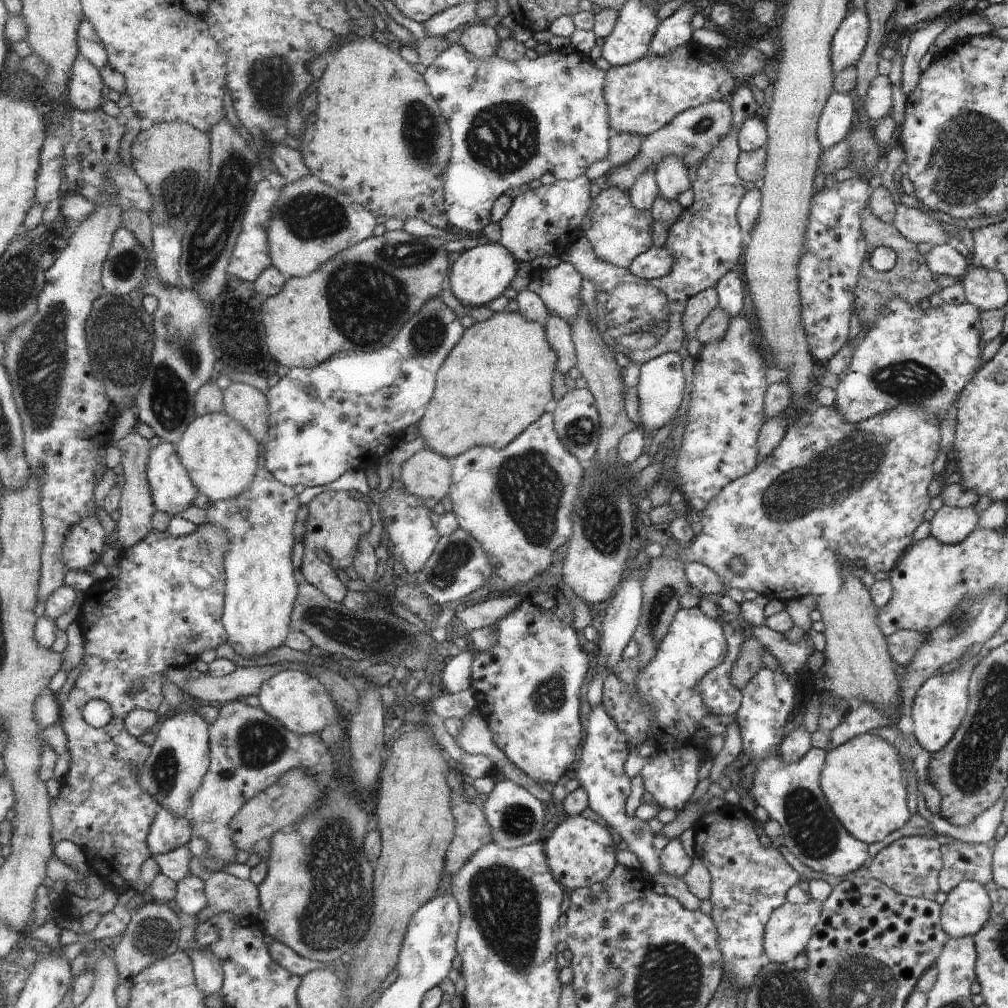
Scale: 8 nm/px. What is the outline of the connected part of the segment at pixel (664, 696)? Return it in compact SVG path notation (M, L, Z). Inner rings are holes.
M699 606L681 609L657 658L640 672L634 685L626 684L614 673L607 674L604 704L616 718L620 729L630 736L633 748L638 749L650 734L656 738L657 750L641 774L646 790L666 809L680 812L687 808L698 782L700 756L706 754L704 742L712 734L724 736L733 719L712 715L699 690L700 680L724 661L724 634L722 626L706 616ZM646 702L650 703L652 712L644 706ZM692 746L698 750L692 750Z

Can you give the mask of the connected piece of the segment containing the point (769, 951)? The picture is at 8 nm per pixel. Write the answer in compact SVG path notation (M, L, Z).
M788 901L772 912L764 932L764 953L770 963L789 964L805 952L819 922L818 902L791 904Z

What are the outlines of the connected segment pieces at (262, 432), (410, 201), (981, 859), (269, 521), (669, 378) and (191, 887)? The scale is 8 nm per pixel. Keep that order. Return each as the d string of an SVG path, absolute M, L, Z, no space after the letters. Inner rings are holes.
M234 382L225 390L225 411L235 420L238 420L244 427L255 435L258 440L265 441L269 436L271 407L267 394L247 383Z
M373 35L364 38L354 36L344 47L338 48L329 58L327 68L316 87L318 88L319 101L316 111L318 121L315 125L312 125L310 132L302 138L302 148L300 149L311 174L326 182L329 186L335 187L344 195L350 196L356 203L366 207L376 216L401 218L403 220L418 218L436 228L449 230L451 222L448 219L446 208L446 178L453 158L454 135L451 132L450 119L443 115L438 100L431 94L431 88L428 87L425 76L421 76L412 64L406 62L400 54L390 50L386 44L382 44Z
M957 839L941 846L942 865L938 876L939 891L950 893L960 882L975 881L981 886L993 882L993 848L987 843L964 843Z
M265 466L260 468L255 482L235 499L213 503L208 509L206 524L222 526L231 541L225 557L227 568L227 608L225 626L229 633L229 644L245 658L266 655L269 651L280 649L287 644L292 629L292 618L296 602L299 600L299 585L294 566L294 548L296 548L296 520L302 505L301 496L292 486L287 486Z
M672 352L660 356L641 366L641 382L639 385L641 399L641 414L643 424L638 425L645 433L664 428L666 424L674 421L680 412L680 406L686 400L686 372L684 372L684 358L678 352Z
M192 874L180 880L178 886L177 904L182 913L198 917L207 910L207 882Z

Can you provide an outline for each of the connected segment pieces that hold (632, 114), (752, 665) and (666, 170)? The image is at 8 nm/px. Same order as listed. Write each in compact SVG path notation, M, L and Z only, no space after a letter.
M692 40L687 46L684 46L681 50L670 55L657 55L652 57L648 54L643 60L633 63L632 65L625 66L611 66L607 71L607 86L606 86L606 98L608 107L611 108L611 128L615 133L629 133L639 136L646 136L647 138L653 136L656 132L663 130L666 126L669 126L680 114L690 111L692 108L704 105L711 101L718 101L719 99L727 99L727 97L735 90L734 79L732 79L728 72L721 66L721 63L713 56L714 50L706 47L700 47L698 43Z
M748 635L739 651L738 659L735 661L734 670L731 674L731 682L742 692L746 684L756 675L756 672L763 667L760 659L762 650L765 649L762 642L755 637Z
M668 155L659 164L657 180L661 194L670 201L678 201L678 198L692 188L690 170L685 160L677 155Z

